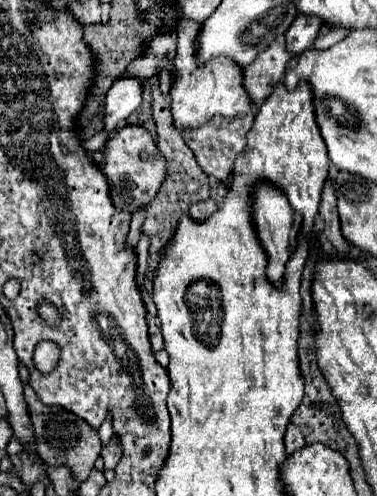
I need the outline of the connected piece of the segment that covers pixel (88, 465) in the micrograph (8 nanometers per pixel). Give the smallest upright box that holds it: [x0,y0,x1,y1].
[25,386,101,480]

